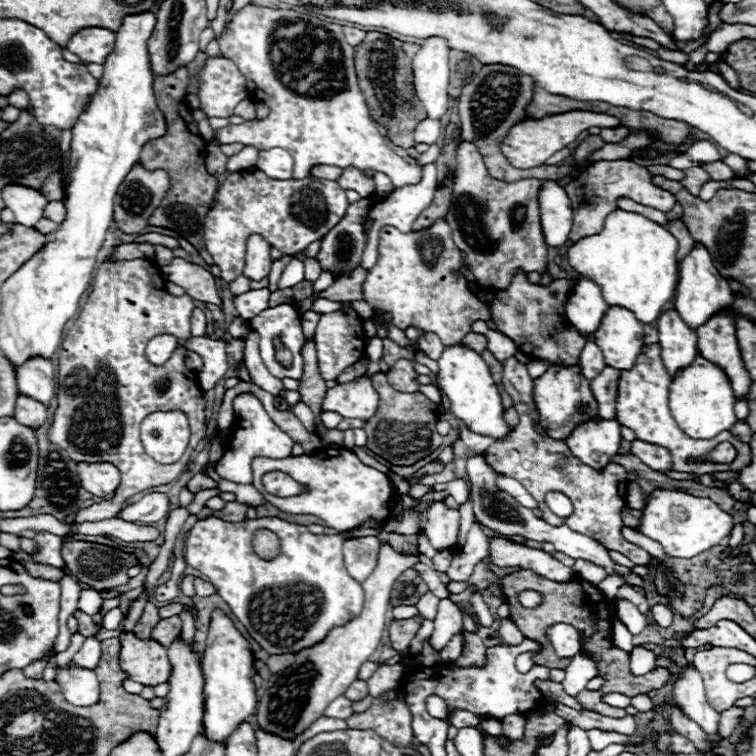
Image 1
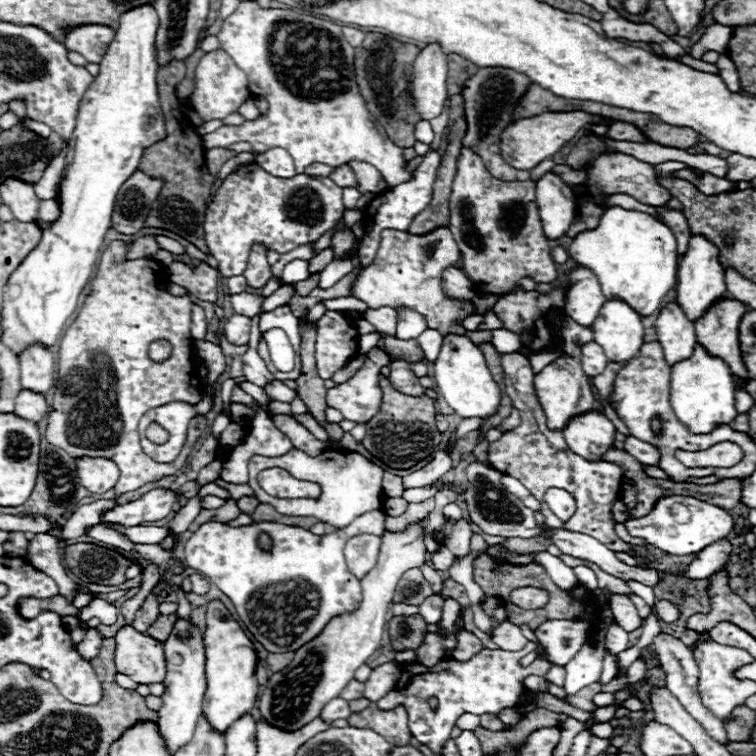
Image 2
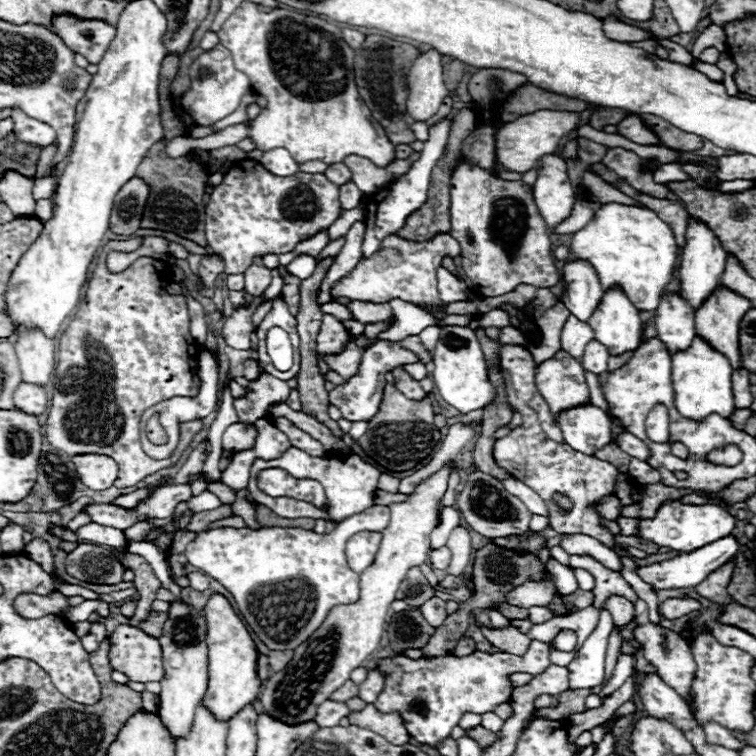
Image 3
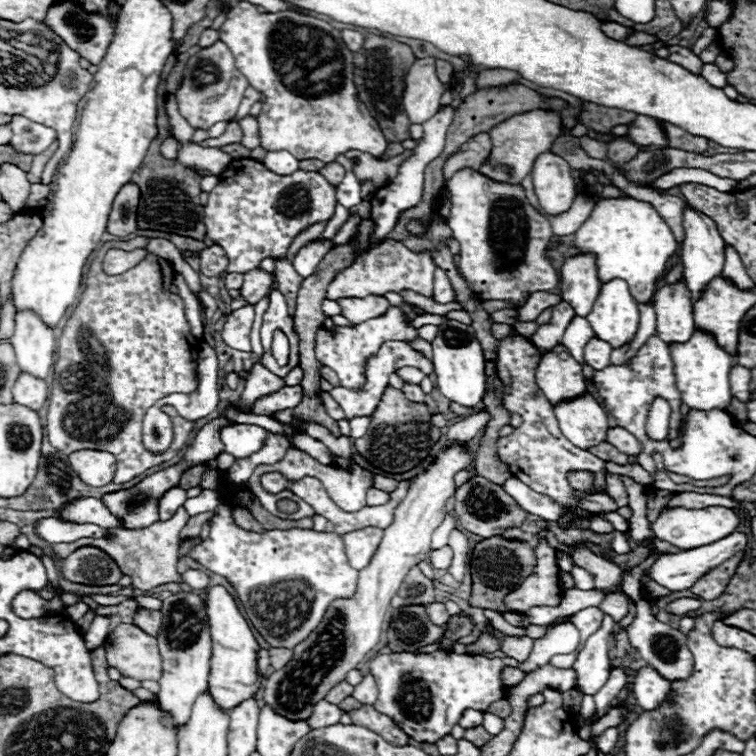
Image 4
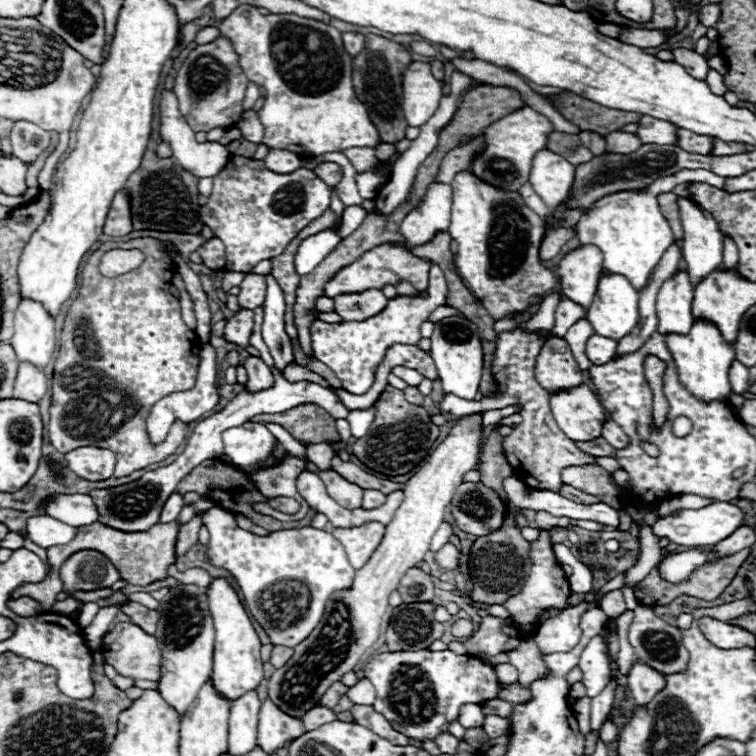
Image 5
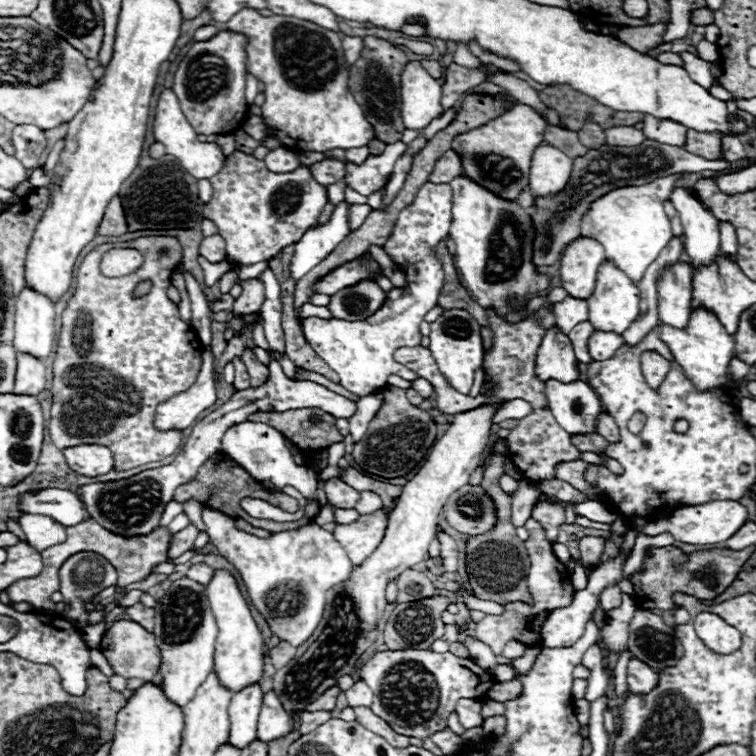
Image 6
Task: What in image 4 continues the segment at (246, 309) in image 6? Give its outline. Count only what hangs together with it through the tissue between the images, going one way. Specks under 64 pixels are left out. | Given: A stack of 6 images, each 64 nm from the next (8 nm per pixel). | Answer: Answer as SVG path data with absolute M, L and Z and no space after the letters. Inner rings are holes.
M260 268L258 270L250 270L250 274L244 274L244 284L240 288L240 296L248 304L256 304L266 296L266 292L268 292L272 282L274 282L272 274L266 274Z

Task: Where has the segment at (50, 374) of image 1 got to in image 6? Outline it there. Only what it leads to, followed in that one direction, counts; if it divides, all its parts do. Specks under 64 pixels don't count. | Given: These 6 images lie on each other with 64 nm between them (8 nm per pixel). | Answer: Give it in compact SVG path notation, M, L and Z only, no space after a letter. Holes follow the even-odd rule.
M26 286L16 300L14 348L26 350L28 354L38 354L38 358L46 358L56 340L54 316L54 302Z

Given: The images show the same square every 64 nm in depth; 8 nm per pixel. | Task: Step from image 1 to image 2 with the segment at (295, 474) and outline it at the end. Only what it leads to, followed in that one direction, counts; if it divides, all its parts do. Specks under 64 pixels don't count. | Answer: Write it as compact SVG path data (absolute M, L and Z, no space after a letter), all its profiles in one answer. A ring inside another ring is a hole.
M294 448L282 458L258 458L254 456L250 460L250 488L254 490L254 496L260 500L260 504L270 504L276 508L276 512L284 516L314 516L326 524L332 524L336 528L348 526L356 516L382 508L382 474L384 470L376 464L368 462L364 456L356 452L346 450L324 450L320 456L308 456L306 452ZM266 468L284 468L294 478L318 482L322 488L322 494L318 500L310 498L272 498L268 496L256 482L258 472Z

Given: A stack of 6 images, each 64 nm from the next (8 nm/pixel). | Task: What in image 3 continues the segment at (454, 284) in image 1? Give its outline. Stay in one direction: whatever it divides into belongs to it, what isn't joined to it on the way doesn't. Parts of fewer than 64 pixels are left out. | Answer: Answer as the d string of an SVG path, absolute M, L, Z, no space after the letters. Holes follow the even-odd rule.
M438 234L438 238L430 240L430 242L406 242L398 236L390 236L382 242L380 250L374 252L370 258L360 258L360 262L356 264L356 268L352 272L348 272L344 278L340 278L338 282L334 282L334 286L330 288L330 296L332 298L350 298L350 300L362 300L362 302L388 302L392 298L402 298L406 302L412 304L434 304L440 306L444 302L440 302L438 298L438 290L436 290L436 270L440 268L442 256L460 256L460 244L450 236L450 234Z

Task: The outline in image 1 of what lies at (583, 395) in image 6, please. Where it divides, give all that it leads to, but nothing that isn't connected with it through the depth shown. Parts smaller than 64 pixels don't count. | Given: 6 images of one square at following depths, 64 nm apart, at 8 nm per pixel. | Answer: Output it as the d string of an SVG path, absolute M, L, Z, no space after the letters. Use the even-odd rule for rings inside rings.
M616 420L580 422L566 438L570 452L588 466L602 468L620 448L620 424Z

